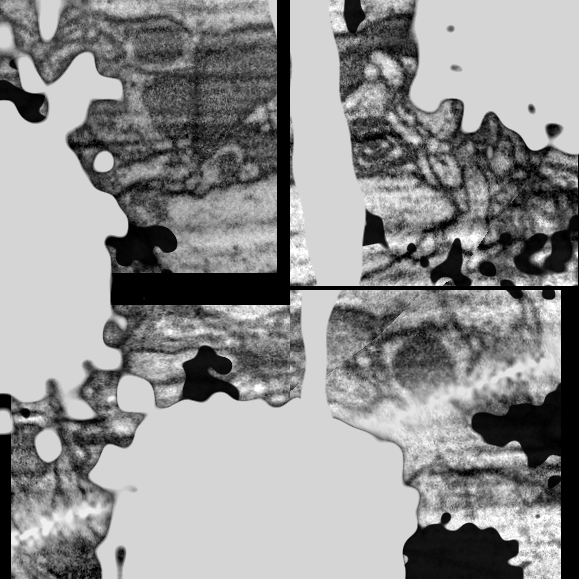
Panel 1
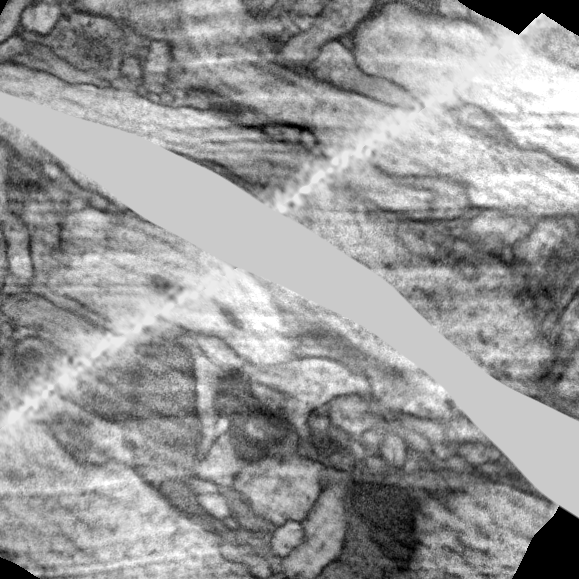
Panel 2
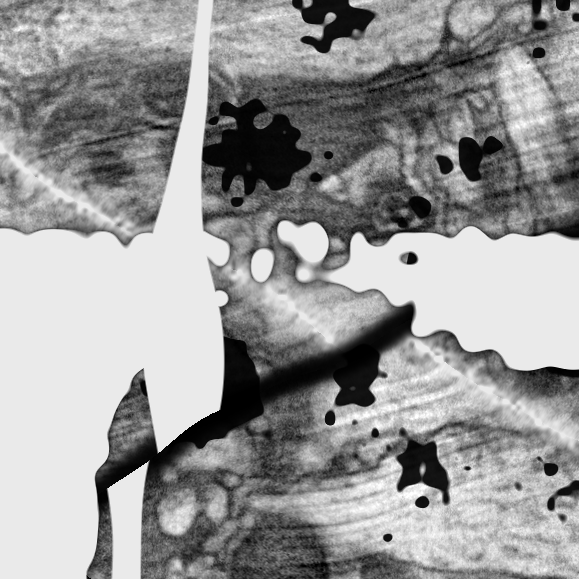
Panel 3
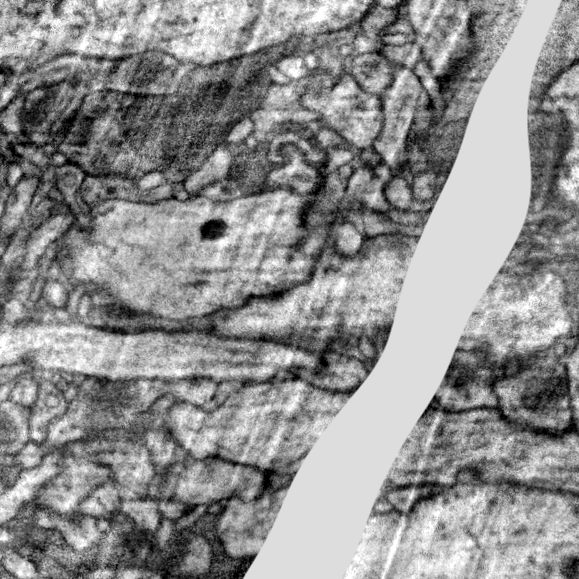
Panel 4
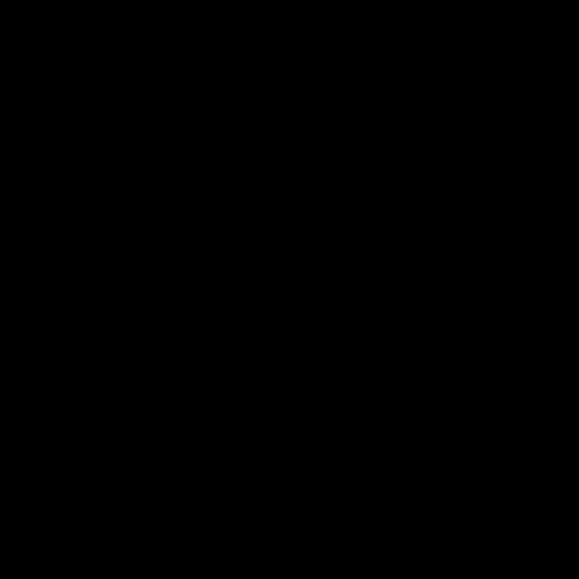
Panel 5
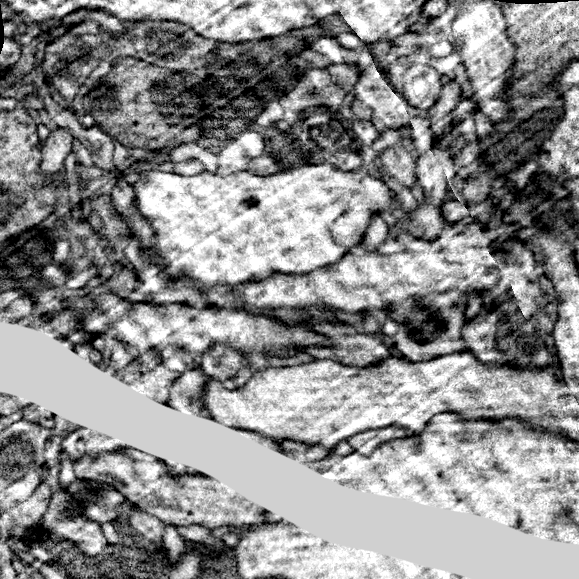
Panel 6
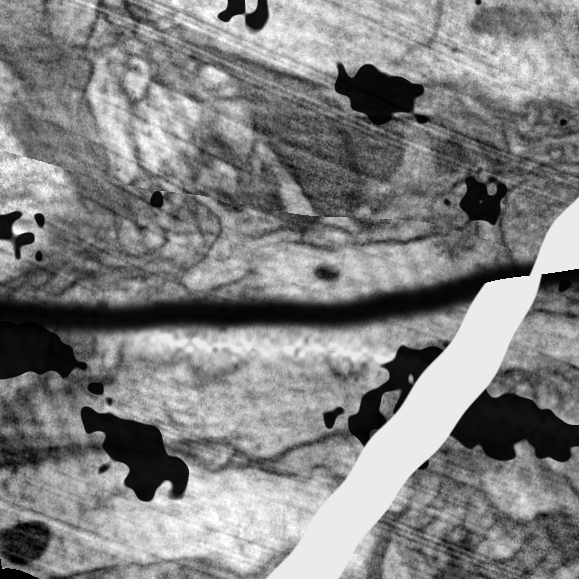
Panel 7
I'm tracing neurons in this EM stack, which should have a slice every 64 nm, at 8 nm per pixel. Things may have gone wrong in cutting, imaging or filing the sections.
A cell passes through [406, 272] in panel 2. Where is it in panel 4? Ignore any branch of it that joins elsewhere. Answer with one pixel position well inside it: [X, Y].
[517, 314]

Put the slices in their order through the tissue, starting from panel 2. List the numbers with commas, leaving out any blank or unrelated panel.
2, 7, 4, 6, 1, 3

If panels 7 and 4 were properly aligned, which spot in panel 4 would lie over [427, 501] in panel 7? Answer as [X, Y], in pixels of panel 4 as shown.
[164, 494]

